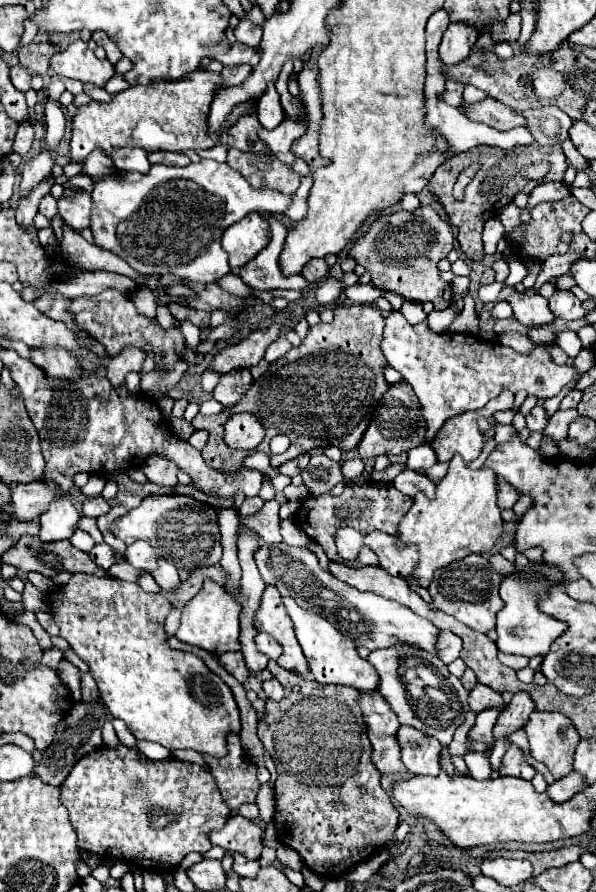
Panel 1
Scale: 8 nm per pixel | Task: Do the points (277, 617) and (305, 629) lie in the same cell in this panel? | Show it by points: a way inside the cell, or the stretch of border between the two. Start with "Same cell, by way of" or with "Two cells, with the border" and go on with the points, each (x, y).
Two cells, with the border (286, 607), (288, 615), (290, 615), (293, 621), (295, 636), (298, 638), (298, 643), (301, 645), (302, 651), (308, 660), (312, 679)

